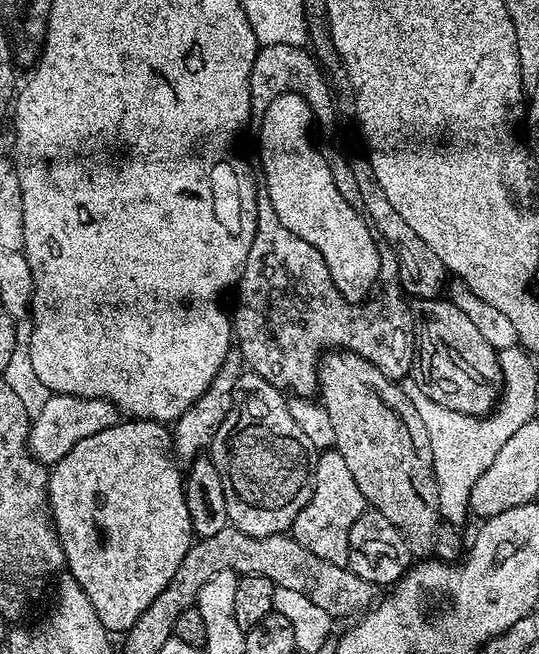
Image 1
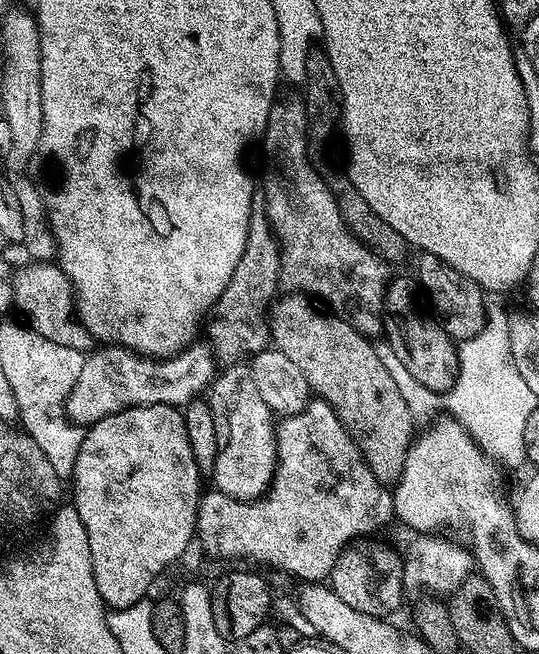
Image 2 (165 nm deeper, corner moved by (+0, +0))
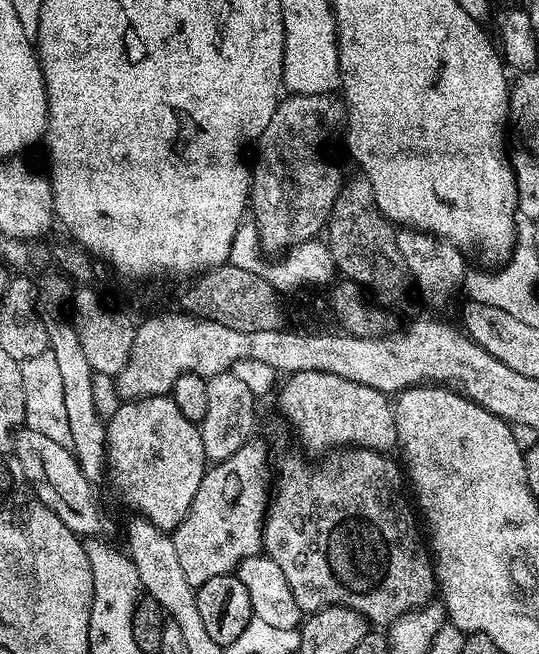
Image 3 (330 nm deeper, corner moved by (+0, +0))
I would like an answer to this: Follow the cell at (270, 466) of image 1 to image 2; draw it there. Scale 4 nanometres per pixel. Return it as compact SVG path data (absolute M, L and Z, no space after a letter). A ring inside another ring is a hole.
M247 363L227 365L213 379L210 385L210 403L214 414L214 426L218 434L218 454L214 462L211 479L216 479L215 491L226 494L235 500L258 500L267 492L276 474L276 425L274 413L262 402L258 394L254 374Z

